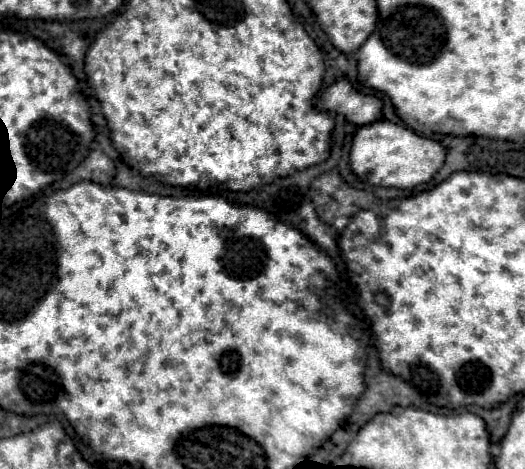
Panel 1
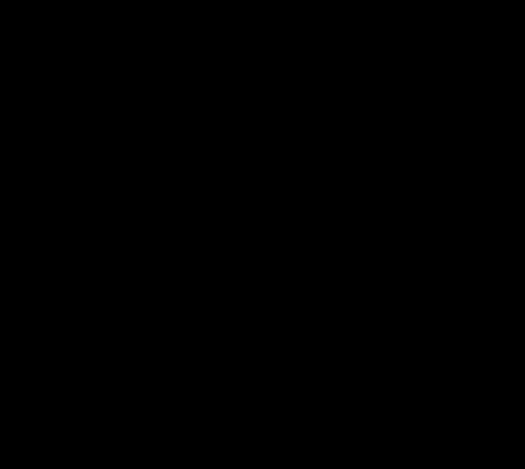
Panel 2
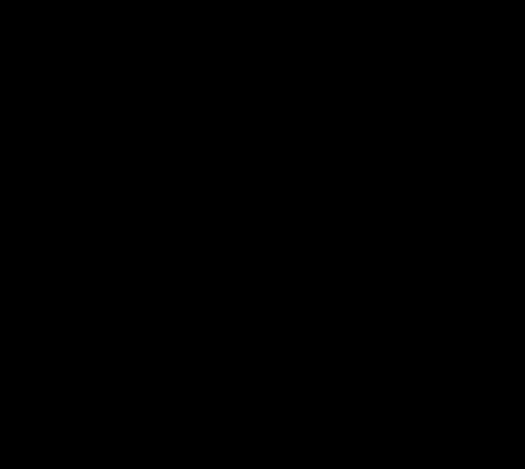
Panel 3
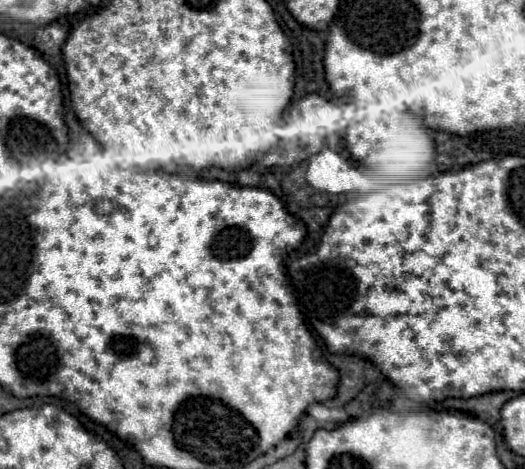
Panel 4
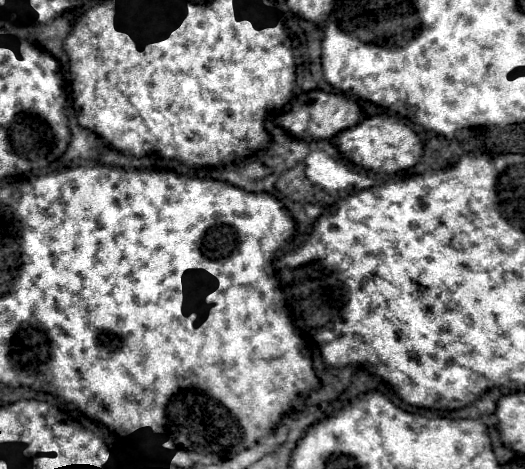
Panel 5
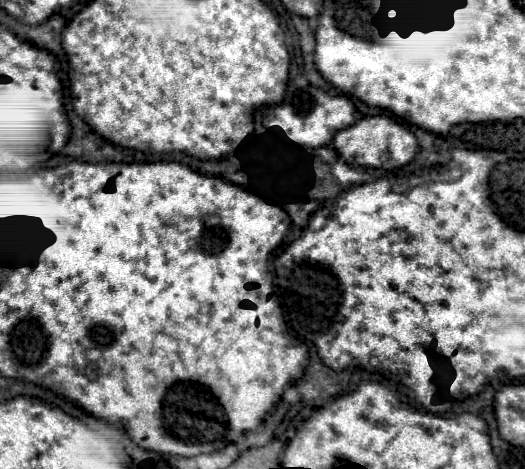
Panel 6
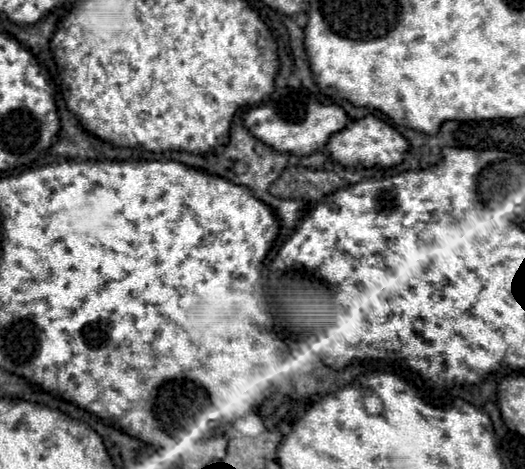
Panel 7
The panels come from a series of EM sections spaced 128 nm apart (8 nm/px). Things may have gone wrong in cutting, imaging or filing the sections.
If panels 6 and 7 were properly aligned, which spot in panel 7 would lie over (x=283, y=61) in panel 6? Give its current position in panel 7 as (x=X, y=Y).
(x=278, y=64)

